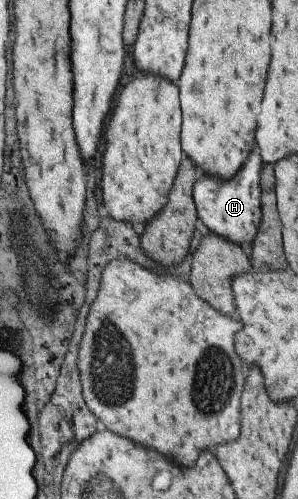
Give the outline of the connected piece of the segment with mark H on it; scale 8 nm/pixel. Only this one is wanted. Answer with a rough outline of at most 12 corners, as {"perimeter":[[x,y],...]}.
{"perimeter":[[258,149],[229,180],[192,189],[210,234],[250,248],[261,218]]}

